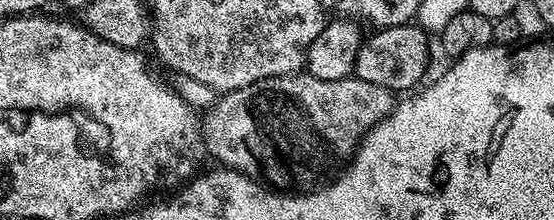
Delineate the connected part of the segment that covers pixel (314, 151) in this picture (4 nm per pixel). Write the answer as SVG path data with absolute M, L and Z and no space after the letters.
M299 71L260 79L248 87L222 93L215 105L205 110L200 124L206 152L211 158L219 157L222 160L219 162L229 162L226 160L230 157L230 145L242 145L248 156L255 157L262 164L262 173L267 177L265 180L275 190L290 191L293 185L314 181L345 166L357 151L362 137L376 123L380 123L380 119L388 116L395 104L395 90L380 87L380 83L364 83L364 79L353 75L344 79L316 79L316 75Z

